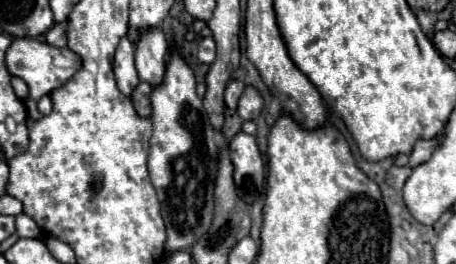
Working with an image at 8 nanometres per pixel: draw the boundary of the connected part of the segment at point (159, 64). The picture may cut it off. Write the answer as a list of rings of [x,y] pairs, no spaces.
[[[161,29],[149,31],[149,35],[141,35],[137,43],[133,43],[135,49],[135,67],[141,81],[147,81],[149,85],[159,85],[165,71],[165,55],[167,55],[167,39]]]

